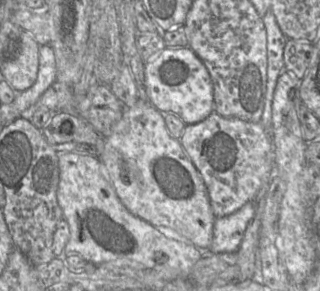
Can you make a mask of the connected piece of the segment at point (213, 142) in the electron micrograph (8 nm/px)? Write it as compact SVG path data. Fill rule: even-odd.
M214 111L203 121L186 125L179 141L205 184L215 218L253 201L263 184L272 179L273 145L261 123L223 117Z

